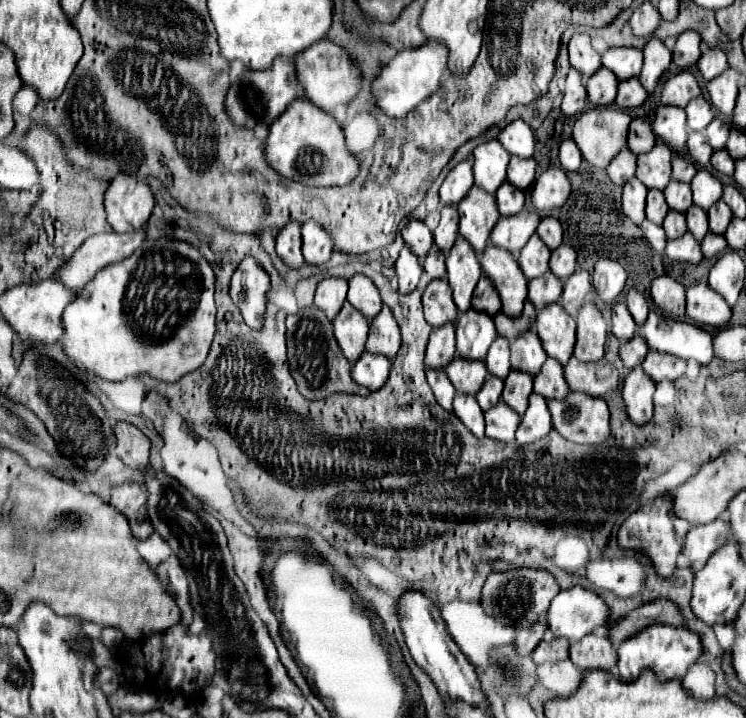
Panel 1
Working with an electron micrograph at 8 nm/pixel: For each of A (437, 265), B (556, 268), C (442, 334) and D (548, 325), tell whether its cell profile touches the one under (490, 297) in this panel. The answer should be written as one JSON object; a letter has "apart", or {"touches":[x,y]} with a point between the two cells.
{"A":"apart","B":"apart","C":"apart","D":"apart"}

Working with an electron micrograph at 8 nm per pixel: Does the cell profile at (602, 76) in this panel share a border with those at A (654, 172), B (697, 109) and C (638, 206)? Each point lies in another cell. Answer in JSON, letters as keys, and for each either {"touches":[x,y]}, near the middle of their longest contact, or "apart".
{"A":"apart","B":"apart","C":"apart"}

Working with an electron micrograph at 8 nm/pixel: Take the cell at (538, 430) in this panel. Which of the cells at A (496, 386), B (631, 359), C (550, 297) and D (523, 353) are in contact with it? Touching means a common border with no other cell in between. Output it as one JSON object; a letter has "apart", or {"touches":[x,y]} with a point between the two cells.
{"A":"apart","B":"apart","C":"apart","D":"apart"}

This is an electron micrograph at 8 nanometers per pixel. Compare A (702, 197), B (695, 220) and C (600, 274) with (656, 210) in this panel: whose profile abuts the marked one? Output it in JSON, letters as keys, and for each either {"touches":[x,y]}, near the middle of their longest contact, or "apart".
{"A":"apart","B":"apart","C":"apart"}

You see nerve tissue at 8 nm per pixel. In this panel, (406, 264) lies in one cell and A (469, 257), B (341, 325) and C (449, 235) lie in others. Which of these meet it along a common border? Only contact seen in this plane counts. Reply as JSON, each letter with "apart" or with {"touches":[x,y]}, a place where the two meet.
{"A":"apart","B":"apart","C":"apart"}

